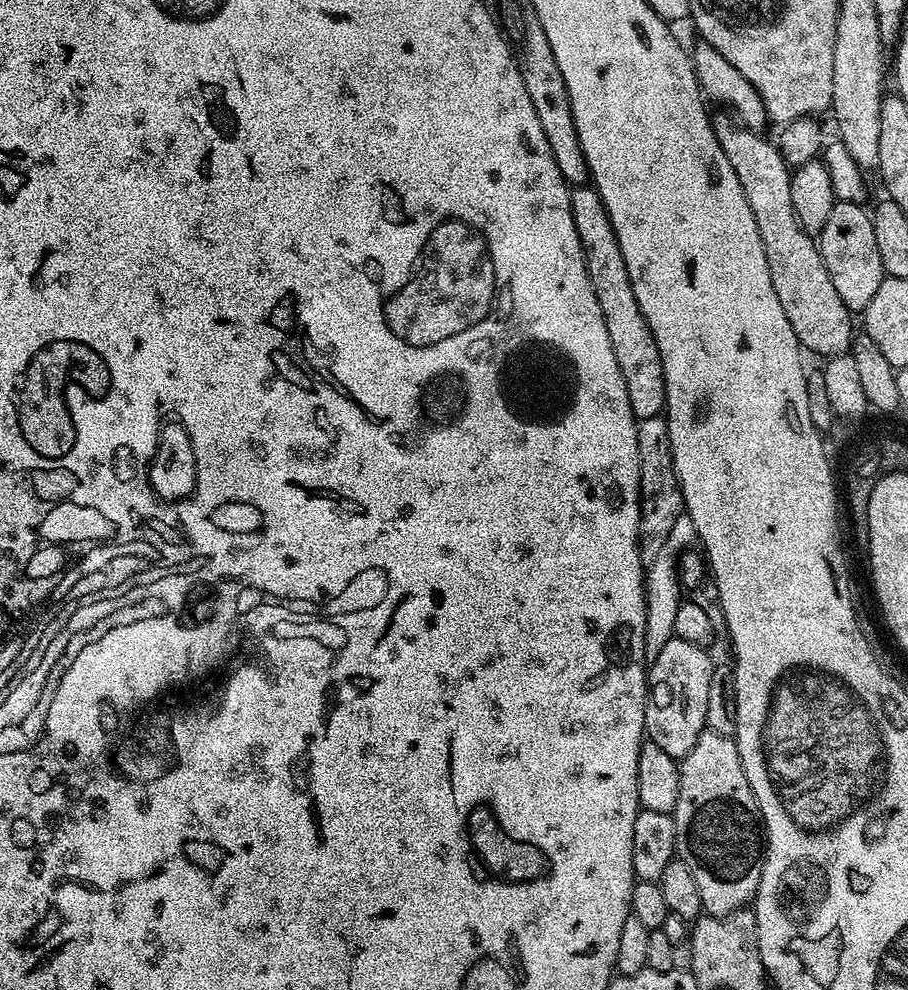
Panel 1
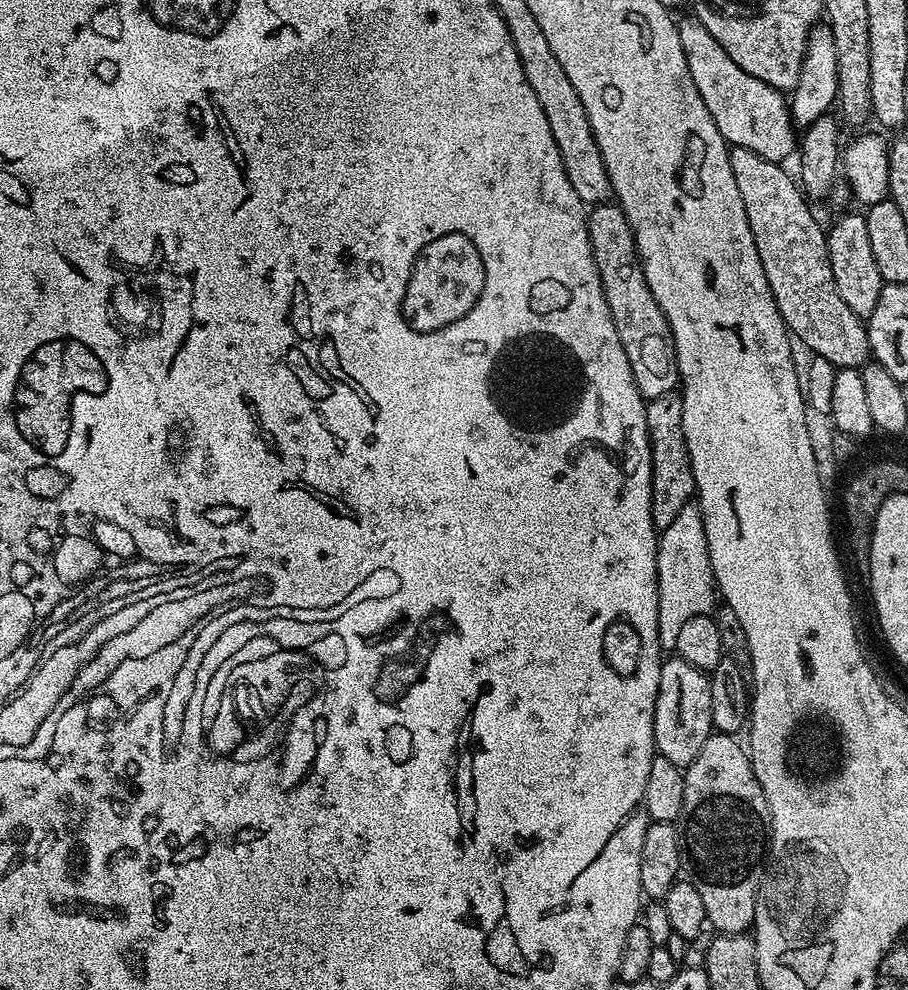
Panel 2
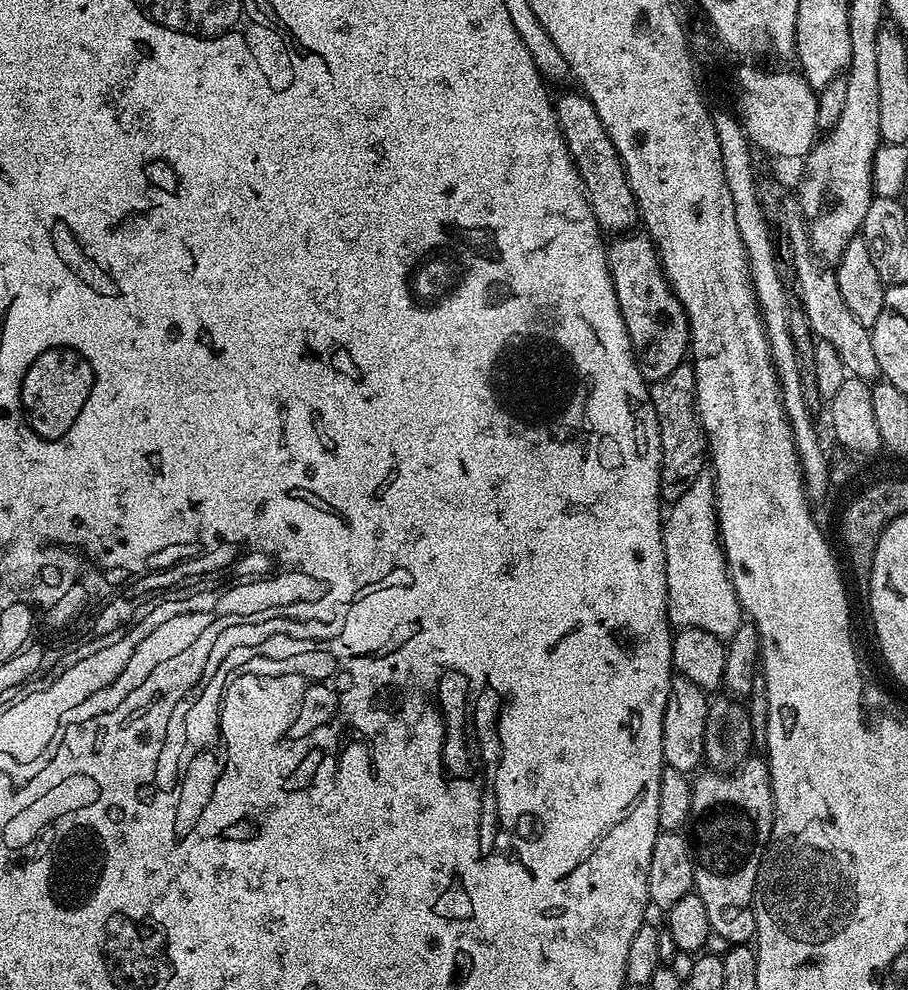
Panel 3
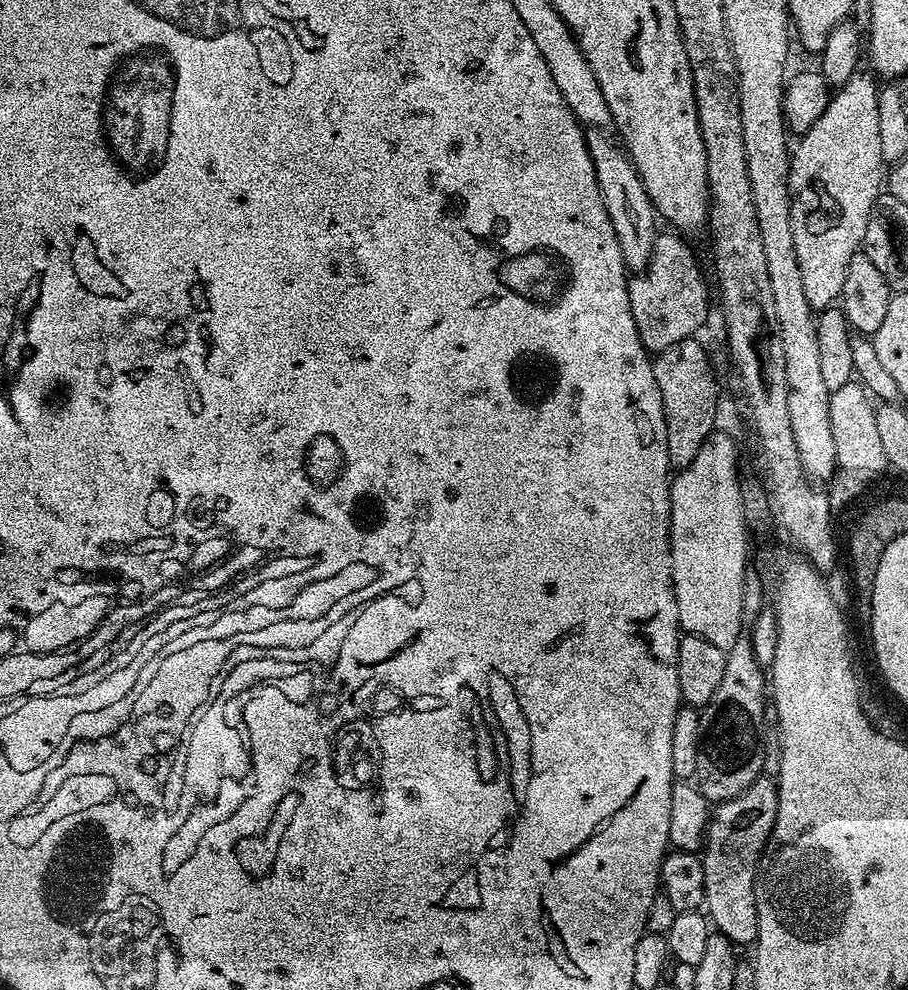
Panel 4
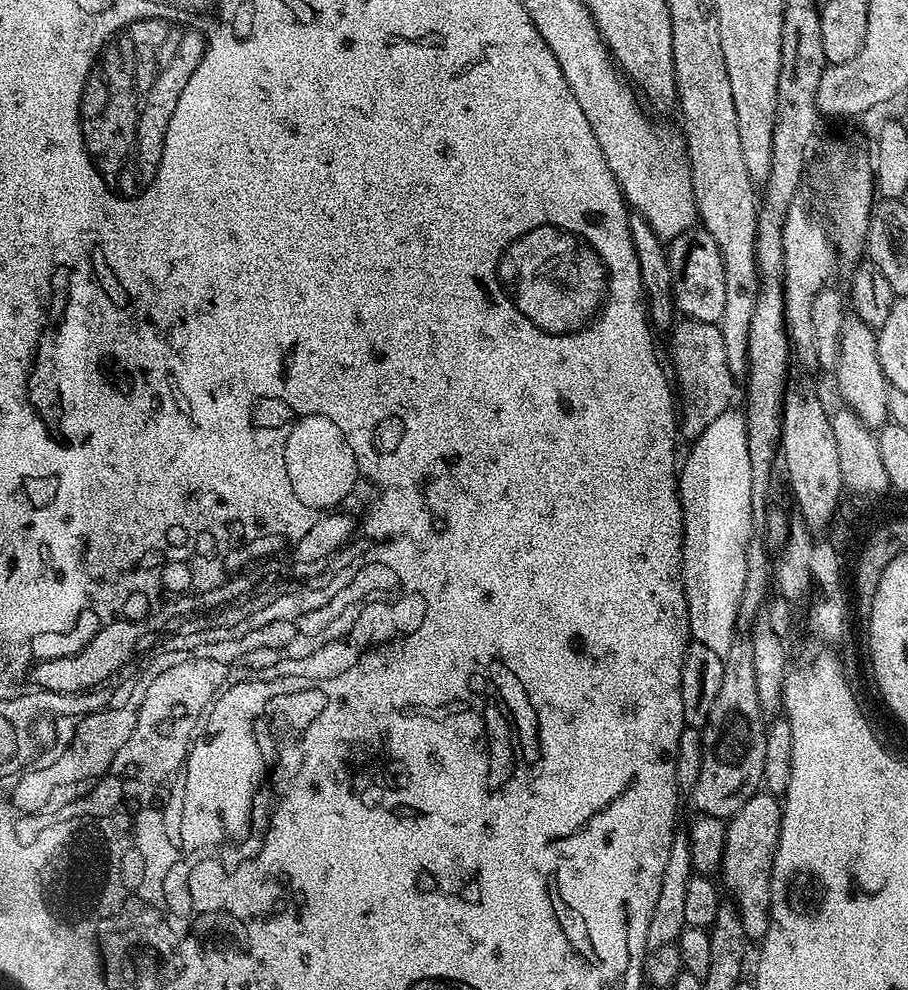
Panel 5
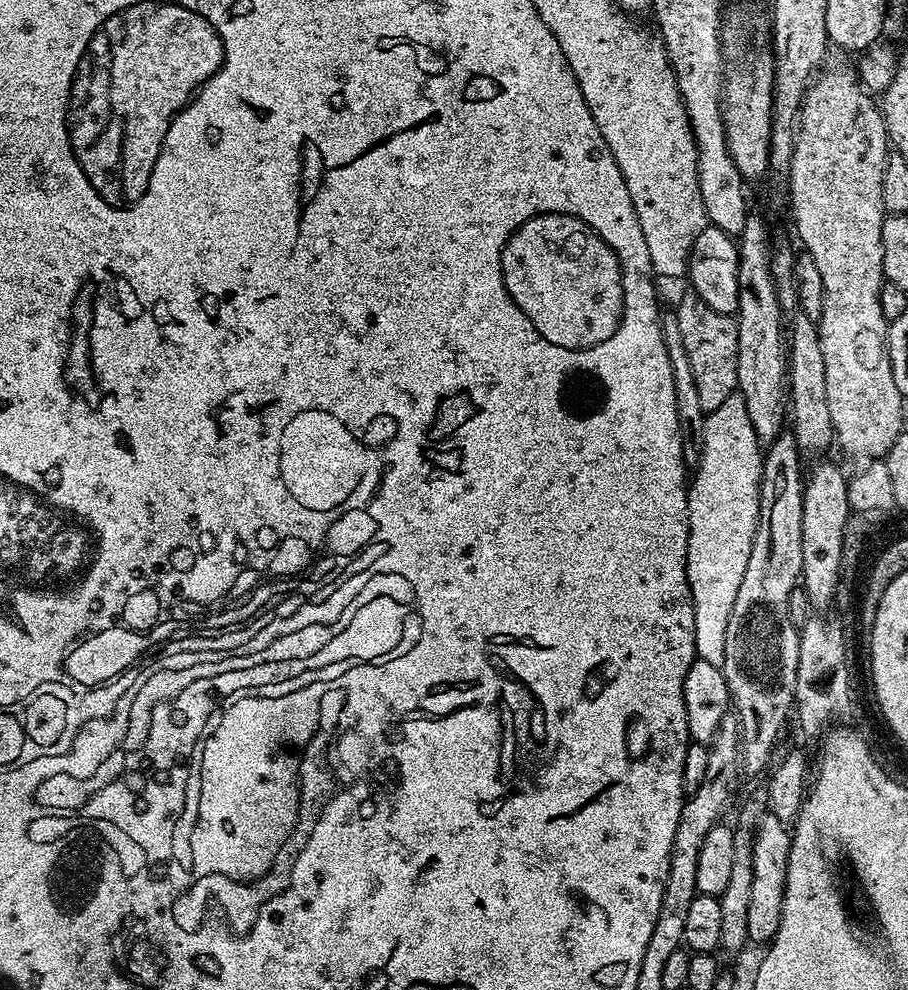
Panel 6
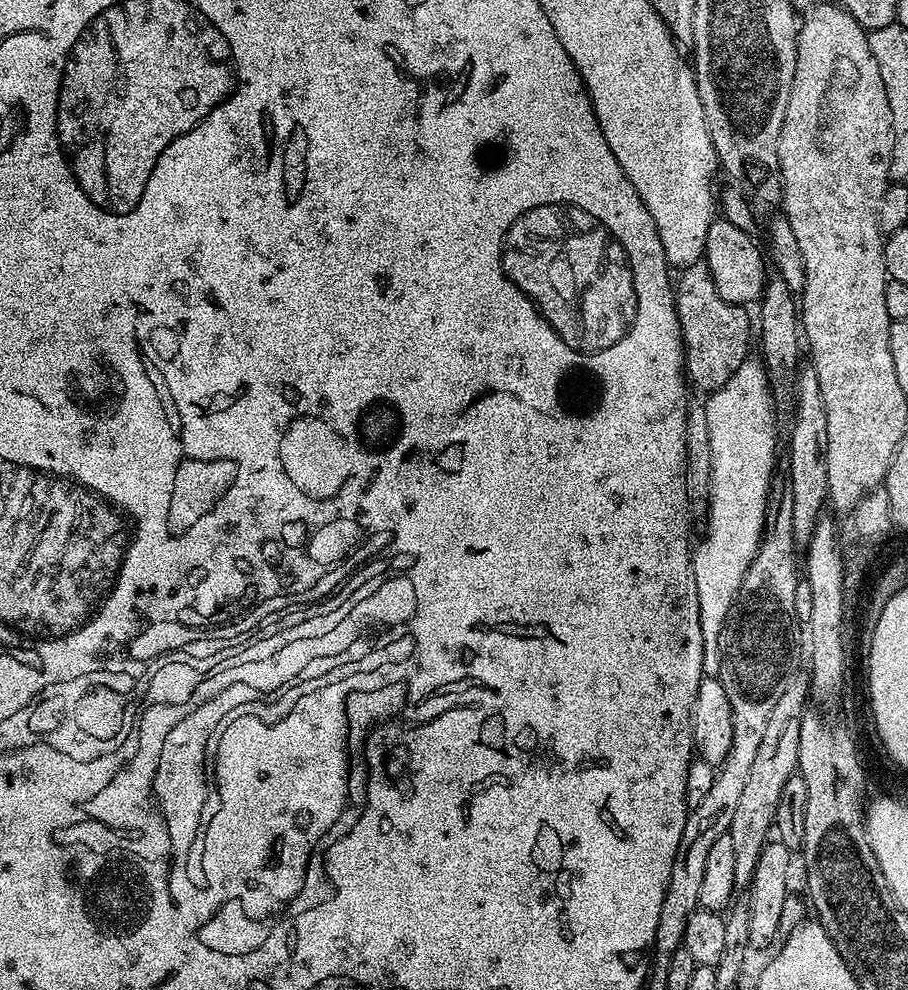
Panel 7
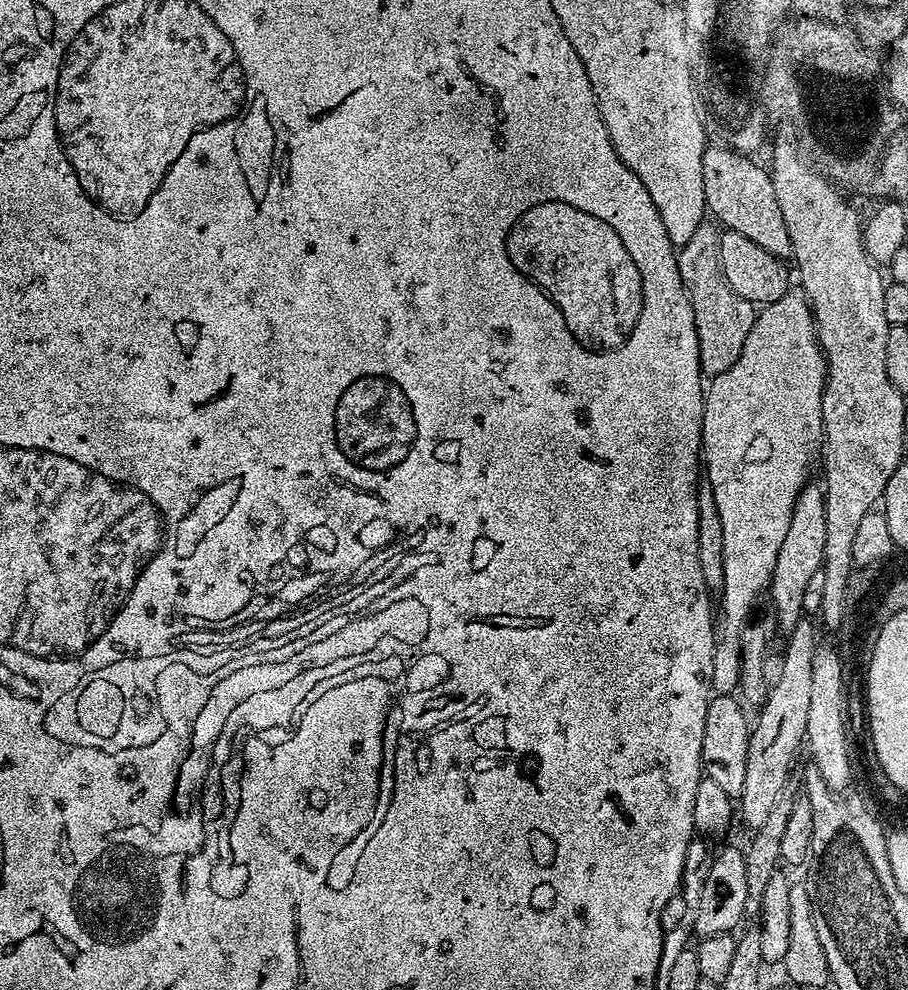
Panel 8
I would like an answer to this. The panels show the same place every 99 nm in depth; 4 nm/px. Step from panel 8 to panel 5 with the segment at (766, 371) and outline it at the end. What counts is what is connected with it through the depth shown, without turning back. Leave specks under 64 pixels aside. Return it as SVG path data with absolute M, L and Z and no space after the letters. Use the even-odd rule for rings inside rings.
M732 410L718 414L688 452L688 458L678 468L680 509L684 515L684 561L680 573L684 575L684 593L688 599L688 630L691 639L703 642L723 656L738 635L738 610L742 585L746 582L746 546L751 534L750 457L747 449L745 417Z

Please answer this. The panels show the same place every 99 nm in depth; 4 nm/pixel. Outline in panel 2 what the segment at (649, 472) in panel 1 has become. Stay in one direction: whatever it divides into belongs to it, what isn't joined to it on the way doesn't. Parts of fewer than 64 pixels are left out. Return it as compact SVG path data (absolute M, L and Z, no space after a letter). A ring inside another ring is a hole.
M679 391L667 392L658 398L647 401L646 426L648 427L648 437L652 447L652 497L650 498L650 510L654 518L654 526L657 530L663 530L682 514L682 510L693 503L696 496L696 483L694 482L694 470L686 450L686 438L682 430L682 395Z

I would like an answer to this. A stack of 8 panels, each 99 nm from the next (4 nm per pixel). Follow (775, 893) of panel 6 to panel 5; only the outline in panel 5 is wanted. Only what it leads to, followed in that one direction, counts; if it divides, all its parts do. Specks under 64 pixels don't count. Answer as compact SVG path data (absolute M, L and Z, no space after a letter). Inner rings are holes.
M761 790L755 796L750 797L727 821L728 829L726 830L726 848L724 857L720 863L718 873L719 879L724 879L723 887L732 891L731 899L736 905L736 913L742 918L742 930L746 930L749 941L763 941L766 930L772 924L770 918L770 886L772 885L772 863L774 854L778 850L778 838L780 837L780 814L782 804L775 795L768 791Z

